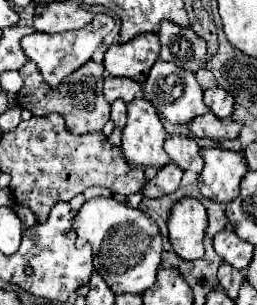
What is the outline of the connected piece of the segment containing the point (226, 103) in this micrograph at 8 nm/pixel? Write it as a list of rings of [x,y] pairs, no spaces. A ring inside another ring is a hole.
[[[212,88],[204,90],[204,104],[218,116],[218,118],[230,118],[234,112],[234,98],[222,90],[222,88]]]

